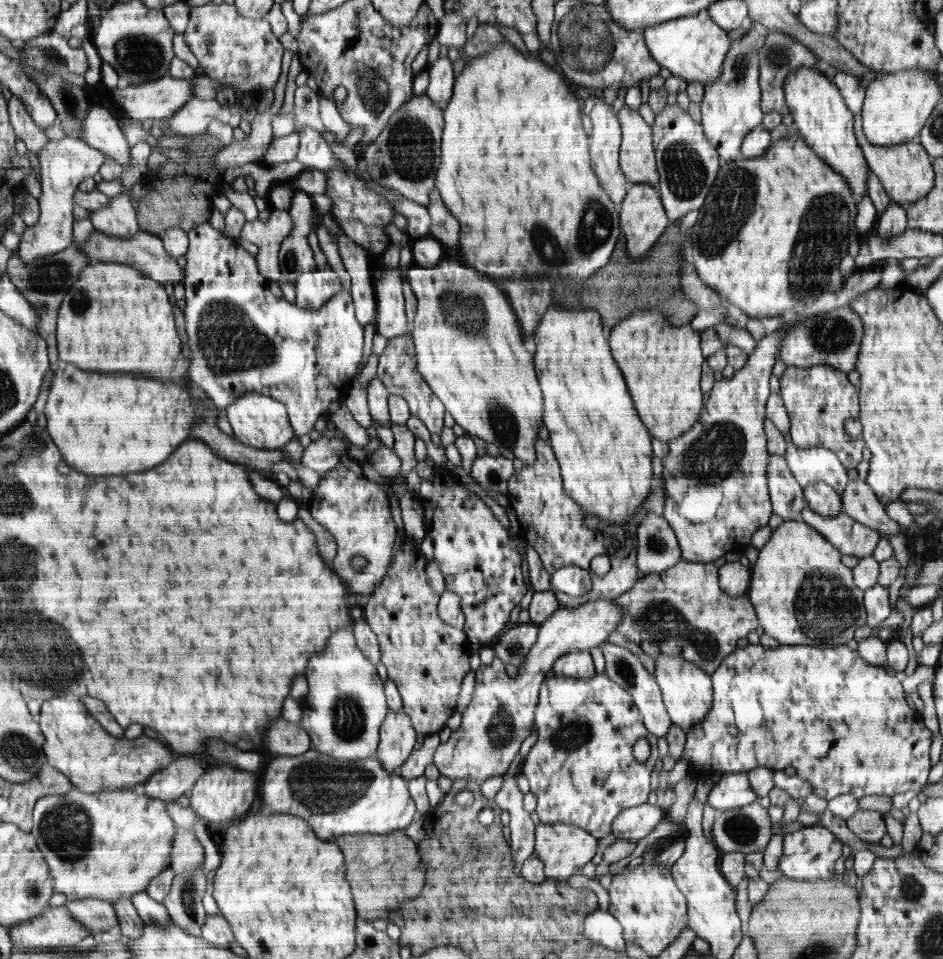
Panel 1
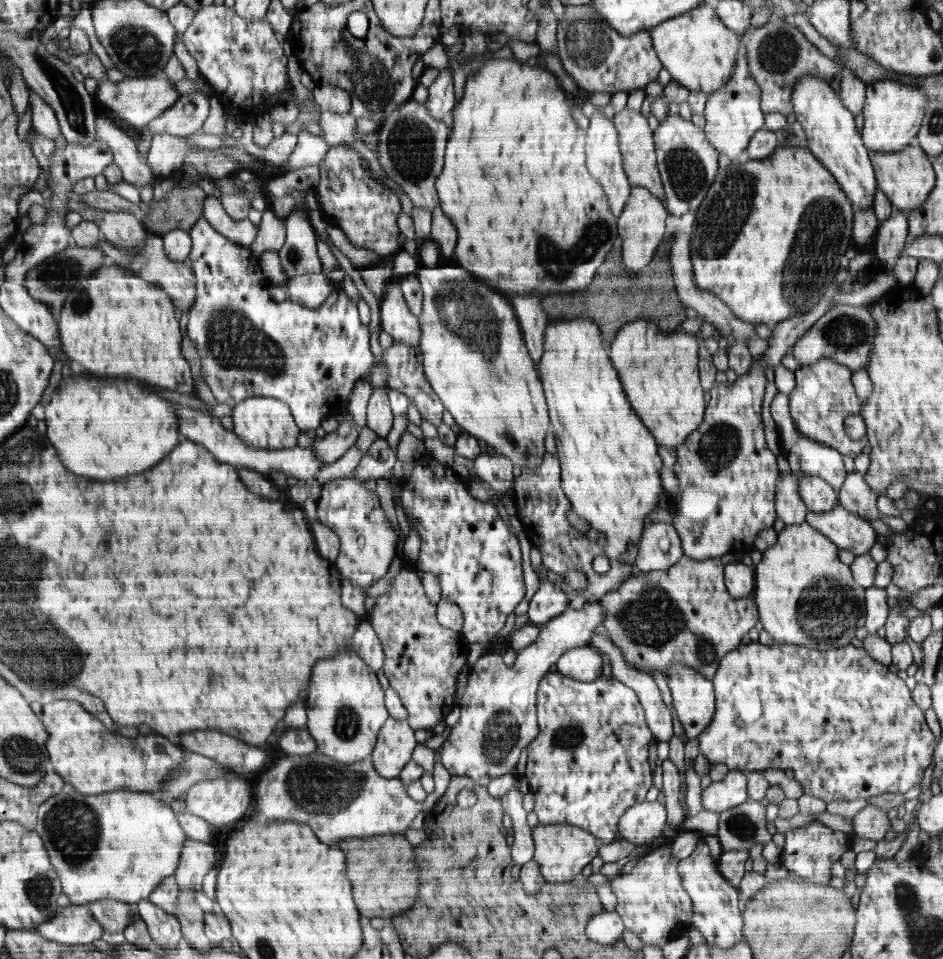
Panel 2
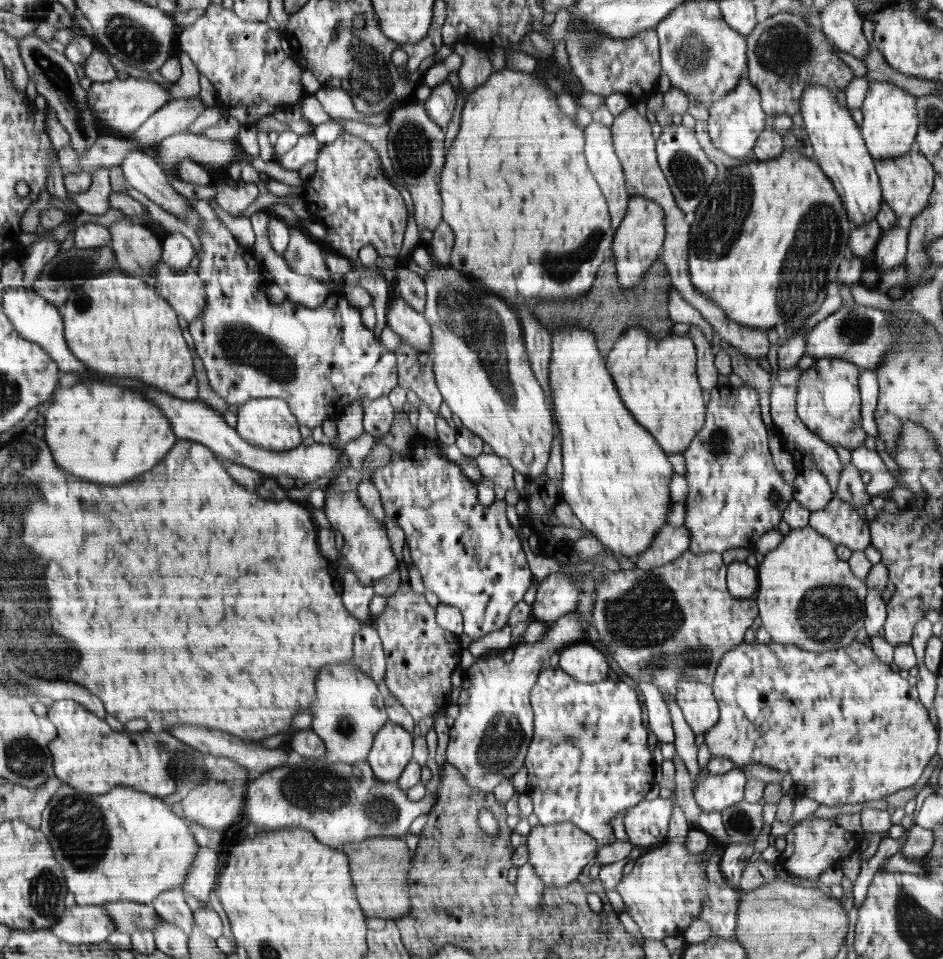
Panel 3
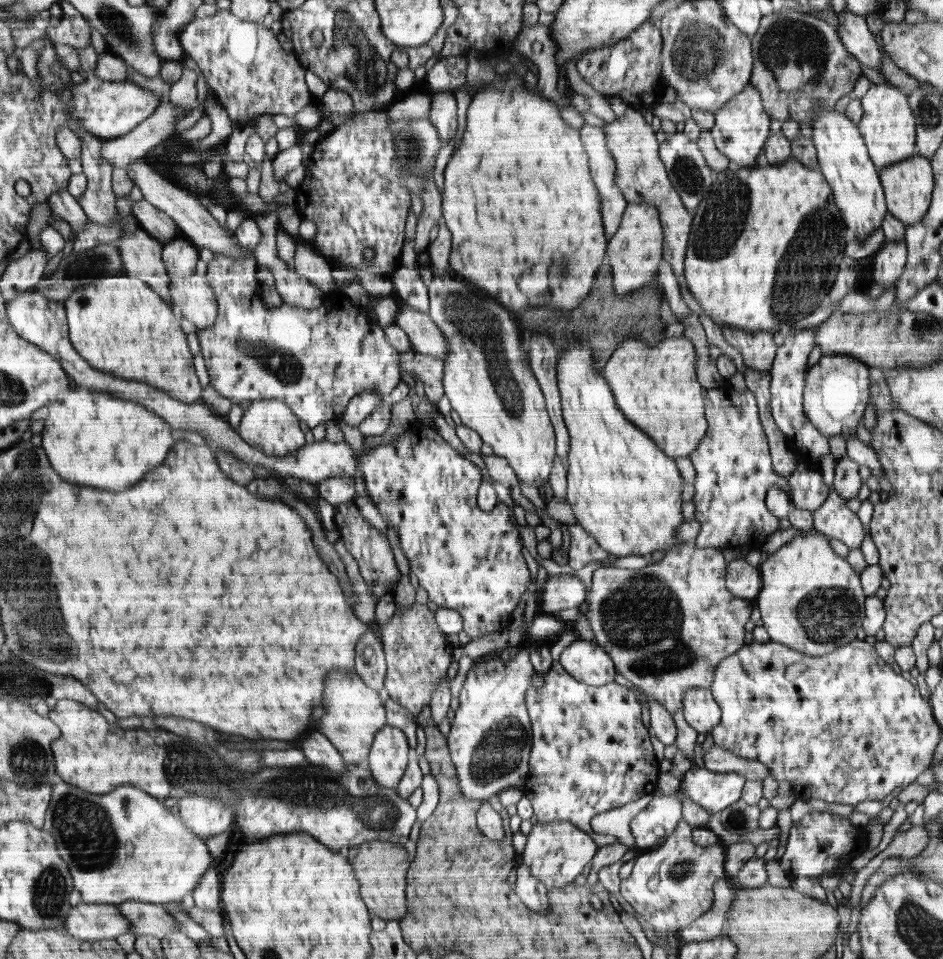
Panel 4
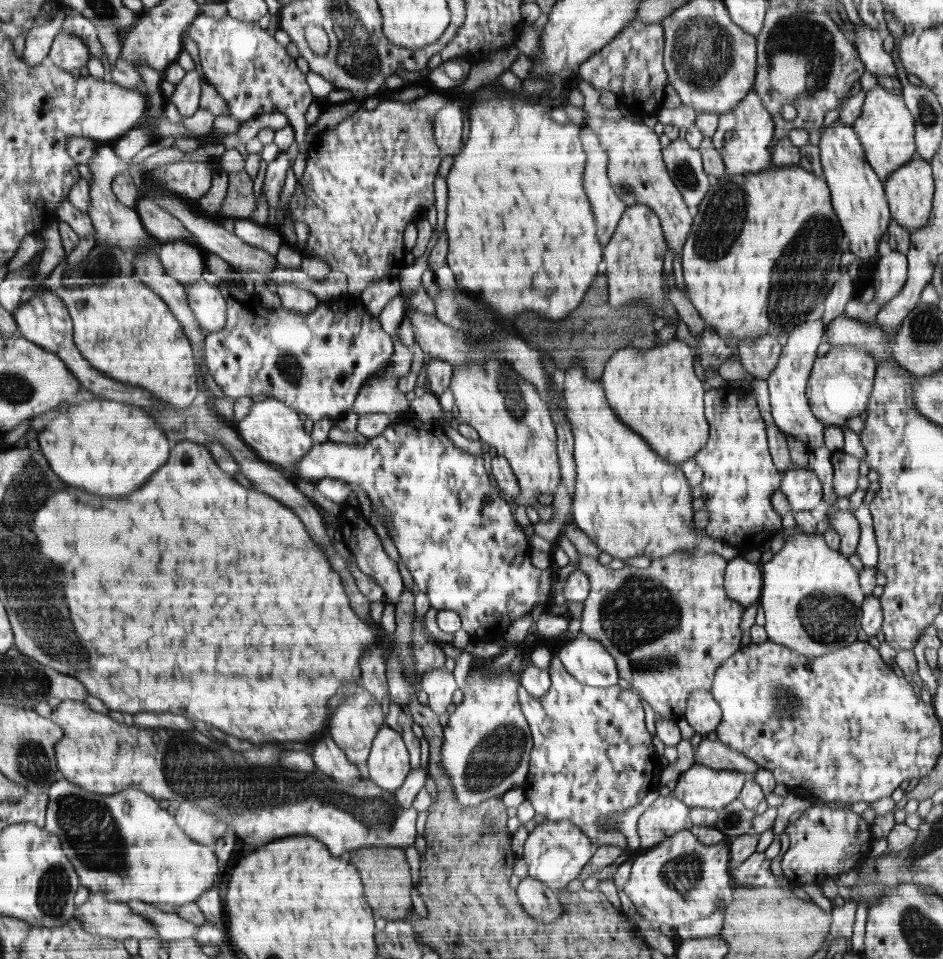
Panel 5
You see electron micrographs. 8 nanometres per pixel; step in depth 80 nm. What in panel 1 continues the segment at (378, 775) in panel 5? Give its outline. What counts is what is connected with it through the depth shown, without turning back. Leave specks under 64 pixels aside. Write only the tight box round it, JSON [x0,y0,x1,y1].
[377,711,416,772]

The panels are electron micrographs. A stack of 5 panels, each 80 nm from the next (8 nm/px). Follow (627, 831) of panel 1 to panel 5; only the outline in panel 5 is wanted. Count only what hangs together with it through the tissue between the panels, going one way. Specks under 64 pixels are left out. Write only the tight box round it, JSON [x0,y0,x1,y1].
[638,794,693,849]

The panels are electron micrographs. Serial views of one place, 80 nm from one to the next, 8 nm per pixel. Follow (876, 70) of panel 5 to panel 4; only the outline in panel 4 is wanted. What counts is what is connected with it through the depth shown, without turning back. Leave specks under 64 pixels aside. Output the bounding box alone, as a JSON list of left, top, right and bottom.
[837,9,882,69]

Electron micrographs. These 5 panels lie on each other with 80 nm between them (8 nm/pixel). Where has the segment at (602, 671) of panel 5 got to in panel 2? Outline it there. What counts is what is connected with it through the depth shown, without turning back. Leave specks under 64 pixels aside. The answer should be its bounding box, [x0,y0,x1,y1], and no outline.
[557,647,602,682]

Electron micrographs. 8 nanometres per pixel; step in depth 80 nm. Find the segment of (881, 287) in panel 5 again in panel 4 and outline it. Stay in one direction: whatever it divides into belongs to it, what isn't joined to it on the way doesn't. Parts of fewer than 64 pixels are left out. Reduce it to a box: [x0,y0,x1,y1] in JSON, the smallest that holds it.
[873,240,907,291]

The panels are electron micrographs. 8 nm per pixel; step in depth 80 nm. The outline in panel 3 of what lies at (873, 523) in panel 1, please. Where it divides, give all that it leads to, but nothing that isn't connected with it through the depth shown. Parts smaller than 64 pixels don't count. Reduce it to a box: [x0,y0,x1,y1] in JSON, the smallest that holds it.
[834,464,871,509]

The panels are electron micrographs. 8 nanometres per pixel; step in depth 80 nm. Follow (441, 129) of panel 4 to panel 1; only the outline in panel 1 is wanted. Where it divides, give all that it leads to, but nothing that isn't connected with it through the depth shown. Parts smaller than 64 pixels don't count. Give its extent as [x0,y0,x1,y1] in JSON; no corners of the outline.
[425,56,455,112]

